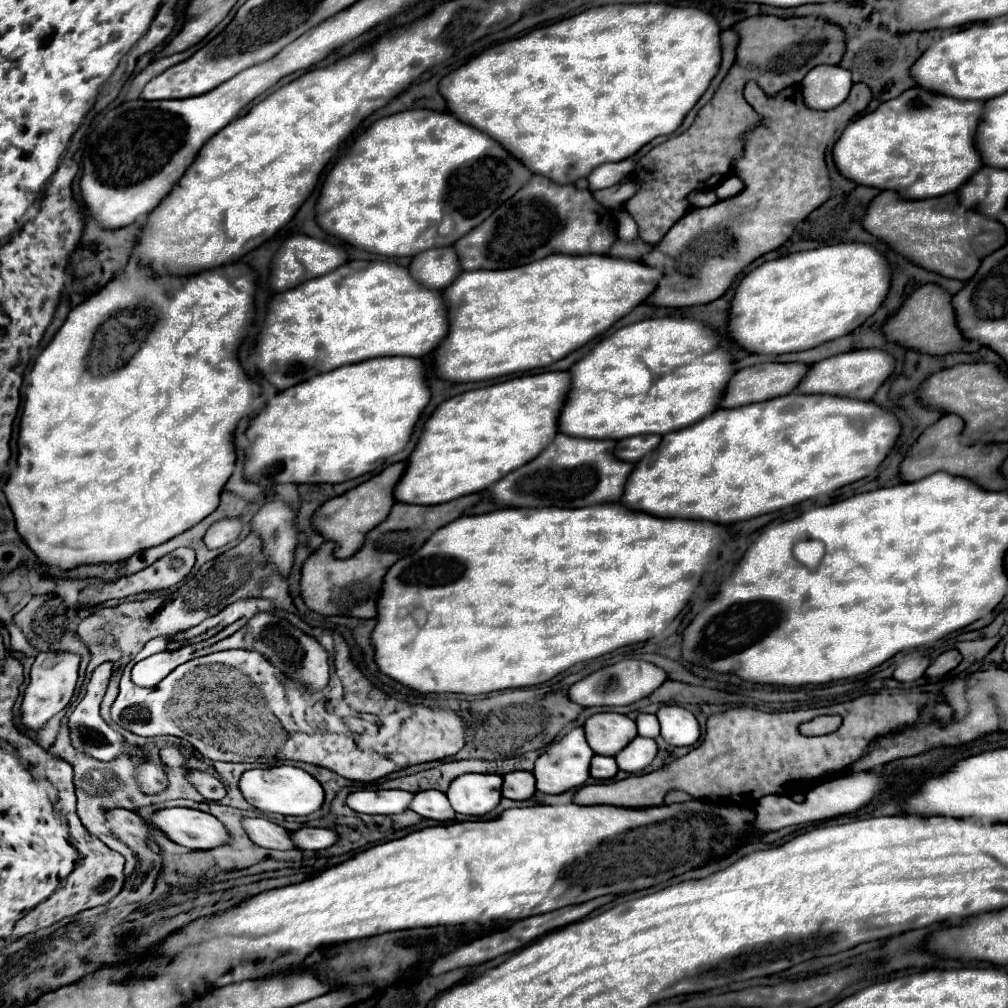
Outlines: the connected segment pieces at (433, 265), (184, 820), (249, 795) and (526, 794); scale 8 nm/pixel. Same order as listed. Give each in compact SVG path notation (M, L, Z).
M452 245L428 249L412 259L410 273L426 287L444 289L456 279L456 275L460 275L460 259L456 259Z
M162 809L150 819L168 839L190 849L216 849L228 843L228 829L214 817L196 809Z
M276 765L268 769L250 769L240 779L240 791L244 799L260 809L262 813L280 813L280 815L310 815L318 811L324 803L324 789L316 783L316 777L294 765Z
M512 771L504 775L504 785L502 785L502 795L514 801L526 801L534 795L536 783L534 775L530 771Z

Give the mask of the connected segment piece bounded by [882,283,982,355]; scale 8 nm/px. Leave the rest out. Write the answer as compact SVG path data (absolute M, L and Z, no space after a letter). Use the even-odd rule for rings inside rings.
M928 283L928 285L922 285L920 289L916 289L906 299L906 303L900 307L900 311L892 319L888 319L888 323L884 325L882 331L896 343L910 347L910 349L914 347L916 351L930 353L930 355L946 355L952 351L972 353L982 347L980 341L970 341L970 339L962 337L958 323L956 323L954 307L952 307L952 295L936 283Z

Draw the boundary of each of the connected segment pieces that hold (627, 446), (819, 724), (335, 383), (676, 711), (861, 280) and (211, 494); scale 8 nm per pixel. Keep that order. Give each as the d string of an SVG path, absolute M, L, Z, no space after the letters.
M636 435L632 439L622 439L616 443L616 455L620 457L620 461L636 463L646 453L654 451L660 445L660 439L660 435Z
M820 715L808 723L802 723L802 731L804 735L826 735L826 733L836 731L840 723L842 723L840 715Z
M374 357L316 375L300 385L280 391L246 431L246 479L258 485L274 483L344 483L382 469L386 459L404 449L412 429L430 401L426 365L416 357Z
M662 705L656 713L662 737L666 743L682 747L682 745L696 745L700 739L700 723L692 711L684 709L682 705Z
M838 243L812 251L790 253L786 257L766 261L750 271L736 287L730 309L730 335L740 347L752 353L790 353L812 349L820 343L838 339L858 329L868 317L872 317L884 303L890 291L892 273L888 259L870 243Z
M136 261L130 263L128 271L114 273L114 277L104 285L104 289L90 295L86 301L82 301L68 313L64 325L58 329L48 347L34 360L32 371L25 377L29 383L25 387L24 413L20 419L20 455L16 471L10 475L4 487L8 503L16 517L18 533L46 565L60 567L66 571L78 565L124 561L140 549L156 547L176 537L184 529L194 527L212 511L216 511L224 485L230 479L236 463L234 431L240 419L252 409L254 401L260 395L258 385L254 385L254 381L246 375L238 361L238 349L254 323L256 279L256 271L246 263L210 267L194 275L156 275L152 267Z

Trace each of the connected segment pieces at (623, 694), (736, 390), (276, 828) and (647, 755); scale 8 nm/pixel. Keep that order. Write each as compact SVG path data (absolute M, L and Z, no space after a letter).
M624 659L618 661L610 667L598 669L596 673L584 677L582 681L574 683L568 691L570 699L582 707L592 707L592 705L606 705L606 707L614 707L614 705L632 705L648 695L652 695L664 681L668 681L668 673L664 673L664 669L648 663L648 661L638 661L638 659Z
M758 363L740 369L728 383L720 407L738 407L788 395L798 387L808 369L810 365L806 363Z
M256 817L256 819L244 819L244 829L248 833L248 837L266 849L280 849L280 851L288 851L288 849L296 849L296 845L292 843L290 831L286 831L284 827L264 819L264 817Z
M636 737L632 743L628 743L628 747L624 747L624 751L620 751L620 755L616 755L616 763L622 771L640 773L654 761L656 753L658 745L654 739Z

